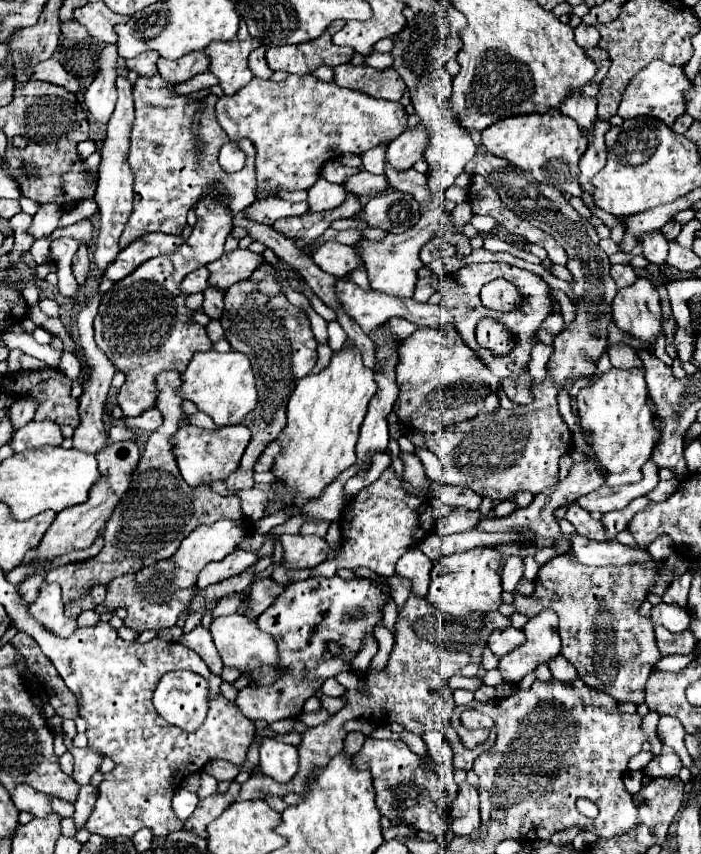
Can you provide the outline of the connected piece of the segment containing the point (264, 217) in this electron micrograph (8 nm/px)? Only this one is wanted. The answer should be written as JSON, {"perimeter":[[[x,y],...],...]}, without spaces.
{"perimeter":[[[280,197],[256,199],[250,207],[244,209],[246,219],[250,219],[254,223],[262,223],[262,225],[274,225],[274,221],[278,221],[282,217],[296,217],[302,213],[308,213],[306,201],[290,205],[290,201],[284,201]]]}

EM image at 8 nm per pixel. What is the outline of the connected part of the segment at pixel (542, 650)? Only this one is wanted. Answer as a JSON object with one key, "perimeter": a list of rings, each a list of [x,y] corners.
{"perimeter":[[[542,611],[528,621],[524,627],[526,645],[518,647],[510,655],[500,659],[498,669],[508,683],[520,683],[524,675],[536,669],[538,663],[548,663],[560,655],[560,637],[558,637],[558,615],[554,611]]]}

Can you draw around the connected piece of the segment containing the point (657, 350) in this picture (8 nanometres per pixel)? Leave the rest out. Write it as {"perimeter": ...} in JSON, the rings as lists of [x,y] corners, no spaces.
{"perimeter":[[[662,320],[662,323],[661,323],[662,333],[660,333],[660,337],[658,337],[658,341],[654,348],[654,353],[659,359],[664,361],[665,364],[670,366],[673,363],[673,359],[671,359],[665,351],[666,337],[665,337],[665,331],[663,326],[664,326],[664,320]]]}

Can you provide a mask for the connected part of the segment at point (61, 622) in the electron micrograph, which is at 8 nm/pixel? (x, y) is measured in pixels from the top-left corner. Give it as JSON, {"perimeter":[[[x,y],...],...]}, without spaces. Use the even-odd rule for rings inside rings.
{"perimeter":[[[54,583],[42,585],[38,599],[32,603],[28,611],[44,629],[56,633],[62,639],[68,639],[76,629],[76,619],[66,619],[64,615],[62,595],[58,587],[54,587]]]}

